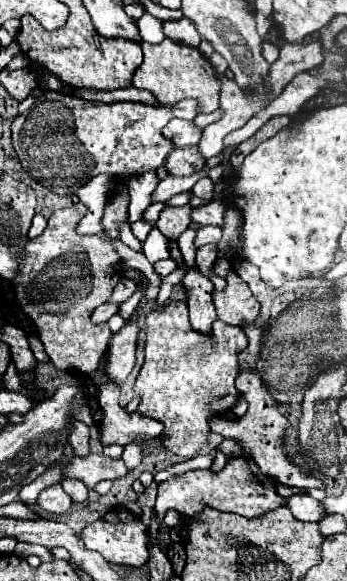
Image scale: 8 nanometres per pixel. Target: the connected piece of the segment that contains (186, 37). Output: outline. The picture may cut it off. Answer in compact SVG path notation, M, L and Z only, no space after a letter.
M185 16L181 20L163 22L163 32L167 38L171 38L175 42L183 42L183 44L191 44L191 46L197 46L201 42L201 36L199 36L195 24L189 22Z

